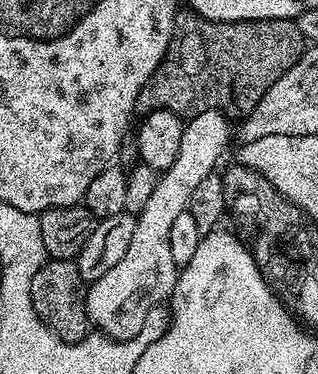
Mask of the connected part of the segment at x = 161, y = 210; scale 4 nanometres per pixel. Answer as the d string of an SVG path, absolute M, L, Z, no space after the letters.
M217 110L199 112L184 123L177 158L173 158L169 167L162 169L149 202L134 217L128 250L117 266L89 284L87 319L110 340L133 338L141 330L141 322L145 322L147 311L155 304L170 301L175 292L179 268L173 262L173 253L169 251L169 229L173 227L177 214L187 211L189 194L193 194L197 182L216 171L215 163L222 158L227 139L233 136L232 125L230 128L227 124L230 124L228 117Z

